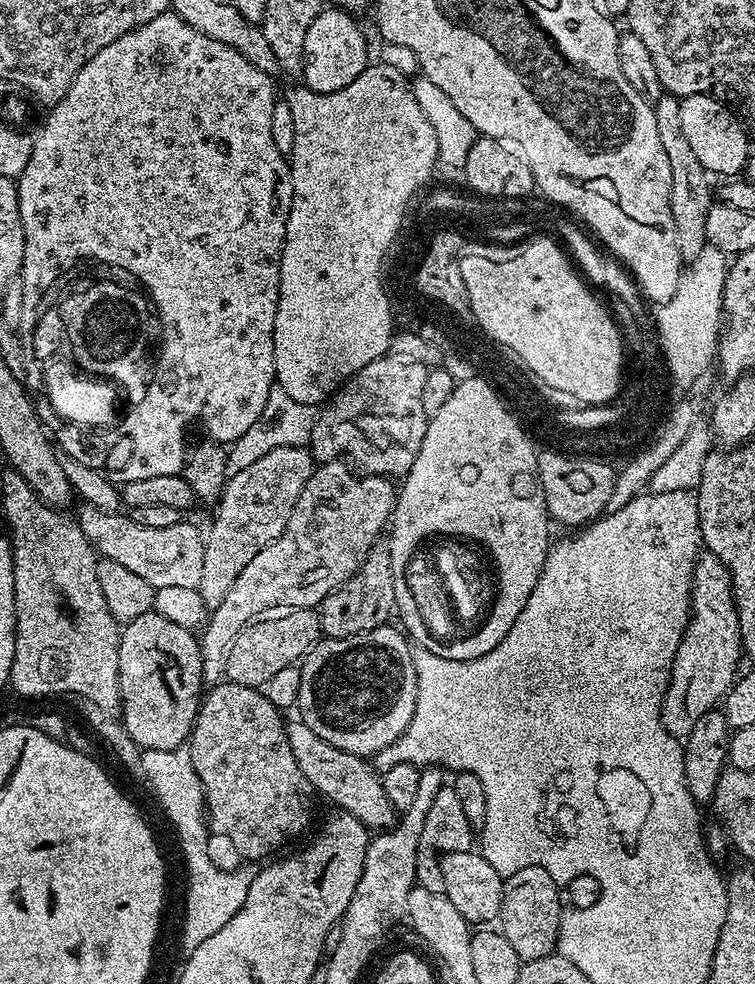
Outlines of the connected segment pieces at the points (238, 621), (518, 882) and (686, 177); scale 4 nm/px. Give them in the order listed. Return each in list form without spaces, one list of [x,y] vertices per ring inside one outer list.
[[[343,459],[321,463],[313,471],[306,486],[302,486],[302,494],[298,494],[298,502],[294,502],[294,510],[290,510],[286,530],[282,530],[282,534],[278,534],[278,538],[274,538],[266,550],[258,550],[258,554],[250,558],[250,563],[242,570],[242,574],[238,574],[234,586],[226,590],[226,598],[222,598],[222,602],[218,602],[218,606],[207,613],[206,623],[198,636],[202,681],[205,685],[218,684],[225,679],[226,654],[230,654],[234,638],[248,624],[273,610],[316,608],[326,598],[326,594],[342,586],[342,582],[355,574],[370,546],[381,539],[383,532],[380,531],[383,528],[385,531],[389,523],[398,495],[392,484],[393,481],[387,476],[357,474]]]
[[[531,864],[525,868],[509,871],[502,890],[502,906],[498,917],[499,931],[503,932],[506,942],[514,946],[521,962],[537,960],[553,955],[560,937],[560,917],[562,907],[562,888],[542,870],[542,866]]]
[[[661,94],[654,105],[654,123],[658,126],[658,138],[666,158],[670,158],[670,214],[674,214],[674,242],[678,242],[678,254],[682,258],[691,258],[702,254],[702,248],[709,245],[706,238],[706,214],[710,214],[714,203],[714,188],[708,185],[710,174],[702,162],[698,162],[686,134],[682,134],[680,102],[679,96]]]

